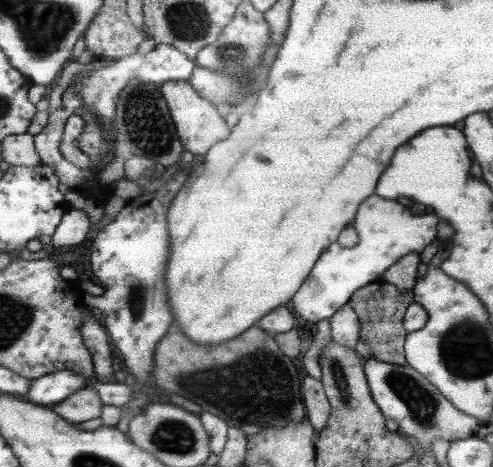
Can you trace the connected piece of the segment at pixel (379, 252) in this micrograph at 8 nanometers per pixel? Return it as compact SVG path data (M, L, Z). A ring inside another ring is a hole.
M372 194L359 206L353 222L359 242L353 247L342 247L336 242L327 248L299 293L290 300L292 313L316 324L324 318L330 319L350 302L356 290L379 280L400 258L410 253L420 255L428 244L436 240L436 226L438 218L434 214L414 216L406 205Z

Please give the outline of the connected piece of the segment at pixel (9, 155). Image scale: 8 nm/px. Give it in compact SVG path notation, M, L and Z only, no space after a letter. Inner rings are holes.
M24 133L9 136L3 144L4 158L11 166L40 166L42 156L37 149L36 135Z

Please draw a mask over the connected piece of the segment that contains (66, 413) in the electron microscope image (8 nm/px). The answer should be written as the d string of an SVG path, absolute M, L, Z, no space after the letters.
M86 388L80 390L67 401L57 404L53 409L71 423L80 423L100 418L104 412L105 404L106 402L102 400L102 396L96 390Z

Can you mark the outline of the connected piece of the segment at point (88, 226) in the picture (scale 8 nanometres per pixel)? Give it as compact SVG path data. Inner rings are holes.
M70 208L57 233L53 236L52 244L56 247L76 246L76 244L88 242L90 232L92 232L92 219L88 212Z

